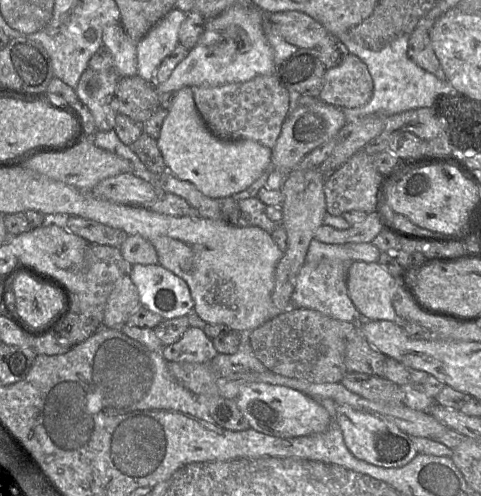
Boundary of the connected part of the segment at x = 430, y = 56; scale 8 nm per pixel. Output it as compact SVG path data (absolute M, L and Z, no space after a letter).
M415 27L410 33L408 56L424 70L441 80L447 81L440 61L432 47L429 29Z

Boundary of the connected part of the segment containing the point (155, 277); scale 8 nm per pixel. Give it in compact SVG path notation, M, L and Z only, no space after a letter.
M160 264L131 265L129 275L137 288L141 305L164 320L193 311L194 301L187 283Z

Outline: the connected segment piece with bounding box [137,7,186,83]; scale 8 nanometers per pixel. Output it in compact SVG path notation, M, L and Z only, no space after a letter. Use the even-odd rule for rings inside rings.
M173 8L137 44L137 75L153 83L163 61L179 44L179 29L186 13Z

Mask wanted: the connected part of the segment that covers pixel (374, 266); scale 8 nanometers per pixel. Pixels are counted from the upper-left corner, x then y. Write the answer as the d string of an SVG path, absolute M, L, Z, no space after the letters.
M354 261L348 264L347 289L353 304L370 320L402 323L393 307L398 278L377 262Z

